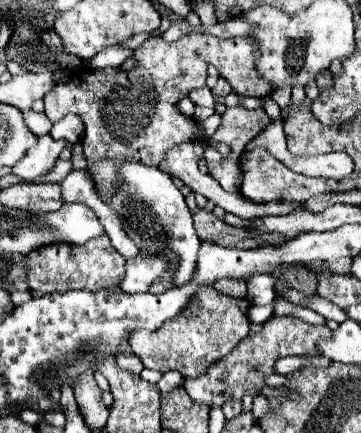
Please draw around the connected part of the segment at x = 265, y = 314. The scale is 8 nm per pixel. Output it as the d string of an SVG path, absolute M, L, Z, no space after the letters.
M267 304L267 306L251 306L247 310L247 316L249 316L251 322L263 324L263 322L267 322L273 316L273 304Z

